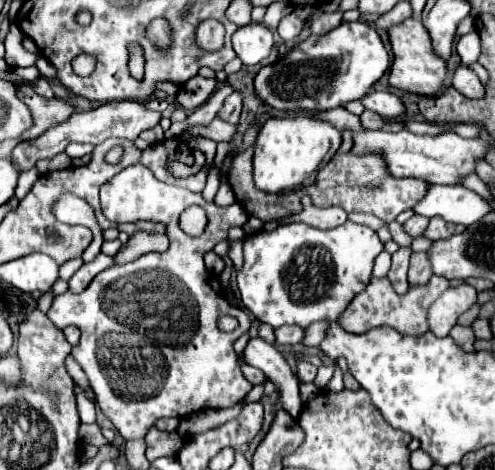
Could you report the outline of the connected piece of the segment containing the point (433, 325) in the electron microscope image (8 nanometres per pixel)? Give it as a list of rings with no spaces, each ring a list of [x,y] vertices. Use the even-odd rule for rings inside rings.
[[[462,284],[456,288],[448,288],[432,306],[430,306],[430,330],[436,336],[448,336],[456,326],[460,314],[464,314],[470,306],[476,304],[476,290],[470,284]]]

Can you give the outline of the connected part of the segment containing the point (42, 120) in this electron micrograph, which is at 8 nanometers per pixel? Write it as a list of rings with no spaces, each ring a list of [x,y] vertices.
[[[22,82],[18,86],[18,98],[30,108],[30,112],[34,116],[34,126],[30,130],[26,130],[18,138],[18,142],[34,140],[40,134],[44,134],[48,128],[52,128],[52,126],[56,126],[60,122],[66,122],[74,114],[72,104],[68,104],[66,100],[60,100],[60,98],[44,100],[44,96],[36,94],[34,88],[30,84],[26,84],[26,82]]]

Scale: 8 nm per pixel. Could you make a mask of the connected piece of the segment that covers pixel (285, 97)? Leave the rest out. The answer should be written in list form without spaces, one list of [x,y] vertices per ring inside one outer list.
[[[342,22],[322,36],[310,36],[296,44],[286,56],[264,66],[254,78],[256,98],[282,112],[320,112],[346,106],[368,94],[386,72],[390,60],[384,42],[370,24]]]

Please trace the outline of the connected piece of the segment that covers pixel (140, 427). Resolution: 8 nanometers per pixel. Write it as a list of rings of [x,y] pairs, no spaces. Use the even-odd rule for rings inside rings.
[[[138,164],[124,168],[124,170],[122,170],[120,174],[116,174],[112,180],[108,180],[108,182],[100,188],[100,202],[102,202],[102,212],[104,212],[104,216],[106,216],[108,220],[112,220],[112,222],[114,222],[114,220],[166,221],[167,235],[170,241],[168,252],[164,252],[164,254],[160,254],[160,252],[148,252],[148,254],[142,254],[138,260],[128,262],[128,264],[124,264],[124,266],[112,266],[112,268],[100,272],[98,276],[94,276],[94,280],[88,284],[88,288],[86,288],[84,292],[74,294],[74,292],[66,290],[64,294],[58,294],[58,296],[54,298],[52,308],[50,308],[48,318],[52,320],[52,324],[54,324],[56,328],[76,326],[76,328],[80,330],[82,336],[80,336],[80,340],[78,340],[78,346],[72,348],[72,356],[74,356],[74,360],[80,364],[80,368],[84,370],[84,374],[88,376],[90,388],[94,390],[96,402],[98,402],[98,406],[102,408],[102,412],[112,420],[114,428],[120,432],[120,436],[122,436],[124,440],[136,440],[136,438],[144,438],[146,432],[152,428],[152,424],[154,424],[158,418],[162,418],[162,416],[188,416],[188,414],[194,414],[194,412],[200,412],[200,410],[208,410],[208,408],[230,408],[230,406],[238,404],[240,400],[244,400],[246,394],[252,390],[252,384],[250,384],[250,382],[242,376],[242,372],[240,372],[240,358],[238,358],[238,354],[234,352],[232,342],[234,342],[238,336],[242,336],[244,332],[248,332],[248,328],[250,328],[250,318],[246,316],[246,312],[236,310],[236,308],[232,308],[232,306],[228,304],[228,300],[222,296],[222,288],[220,288],[218,278],[206,270],[204,260],[202,260],[202,256],[204,256],[208,250],[212,250],[218,242],[222,242],[222,240],[228,238],[228,230],[230,230],[230,228],[242,226],[242,224],[248,220],[248,214],[244,212],[244,208],[242,208],[240,204],[232,204],[232,206],[228,206],[228,208],[220,208],[220,206],[216,206],[214,202],[206,202],[206,200],[202,198],[202,194],[194,194],[194,192],[190,192],[190,190],[184,190],[184,188],[178,188],[178,186],[170,186],[170,184],[164,184],[164,182],[156,180],[154,174],[152,174],[146,166],[138,166]],[[192,204],[202,206],[202,208],[206,210],[206,216],[208,216],[208,224],[206,224],[204,232],[202,232],[200,236],[196,236],[196,238],[194,238],[194,236],[188,236],[188,234],[180,228],[180,222],[178,222],[178,220],[180,220],[180,214],[182,214],[188,206],[192,206]],[[222,316],[232,316],[232,318],[236,318],[236,320],[238,320],[236,330],[232,330],[232,332],[222,332],[222,330],[218,328],[218,318],[222,318]]]

